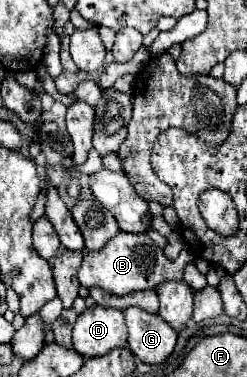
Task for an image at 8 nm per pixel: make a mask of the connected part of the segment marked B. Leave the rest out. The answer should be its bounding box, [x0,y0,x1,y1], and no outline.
[78,232,194,296]

